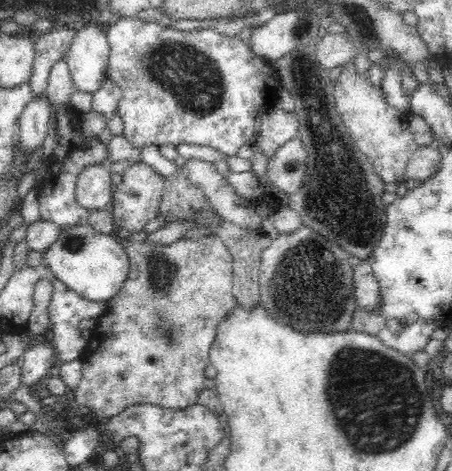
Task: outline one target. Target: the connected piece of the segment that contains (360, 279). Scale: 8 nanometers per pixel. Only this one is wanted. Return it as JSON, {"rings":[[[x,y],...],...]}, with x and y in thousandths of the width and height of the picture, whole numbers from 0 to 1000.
{"rings":[[[799,552],[781,569],[783,628],[790,650],[810,662],[827,662],[841,654],[845,626],[841,605],[827,586],[823,567],[814,552]]]}

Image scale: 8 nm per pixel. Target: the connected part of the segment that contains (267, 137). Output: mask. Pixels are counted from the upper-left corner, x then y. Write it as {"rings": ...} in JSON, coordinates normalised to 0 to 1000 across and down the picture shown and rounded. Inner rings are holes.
{"rings":[[[604,221],[575,251],[569,312],[600,329],[604,316],[659,291],[659,248],[653,236],[628,236]]]}

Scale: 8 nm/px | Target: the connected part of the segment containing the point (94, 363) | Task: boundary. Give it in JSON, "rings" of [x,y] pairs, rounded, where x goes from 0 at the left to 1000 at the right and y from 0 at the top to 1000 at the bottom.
{"rings":[[[478,499],[449,501],[434,510],[398,507],[381,518],[354,520],[354,516],[336,516],[321,510],[285,510],[279,516],[277,533],[283,541],[288,561],[288,582],[283,594],[274,599],[274,609],[265,611],[265,620],[237,643],[237,654],[230,667],[217,675],[212,696],[201,705],[199,728],[188,741],[186,754],[177,760],[181,777],[181,809],[166,828],[166,847],[173,860],[184,866],[192,864],[219,885],[239,892],[248,883],[265,881],[283,862],[301,858],[336,858],[354,860],[356,866],[412,868],[438,858],[438,849],[447,828],[456,826],[456,798],[451,788],[467,771],[462,747],[473,730],[480,709],[478,696],[487,684],[527,650],[515,620],[515,556],[513,539],[504,533],[504,524],[496,520],[496,512]]]}

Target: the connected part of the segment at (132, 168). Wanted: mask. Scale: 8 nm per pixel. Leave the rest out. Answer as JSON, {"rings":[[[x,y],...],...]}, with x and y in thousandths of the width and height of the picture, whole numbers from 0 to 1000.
{"rings":[[[310,340],[292,346],[272,365],[270,384],[252,393],[246,435],[257,486],[277,484],[283,490],[310,493],[332,467],[350,454],[350,442],[361,420],[361,395],[367,378],[341,363],[336,352]]]}

